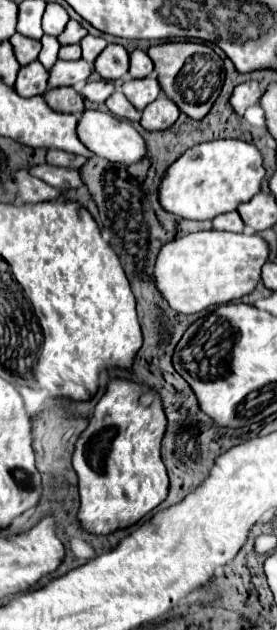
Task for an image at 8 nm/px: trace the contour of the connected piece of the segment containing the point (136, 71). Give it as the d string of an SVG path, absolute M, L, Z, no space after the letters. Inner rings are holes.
M136 49L130 53L130 71L128 75L132 79L140 79L140 77L148 77L152 73L152 59L146 55L146 51Z

